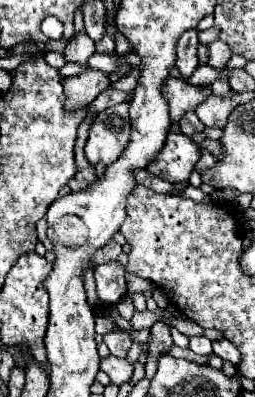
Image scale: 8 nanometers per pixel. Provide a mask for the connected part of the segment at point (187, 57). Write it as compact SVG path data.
M196 30L184 32L176 44L176 68L180 70L182 80L188 80L198 66L196 48L198 48L198 32Z

